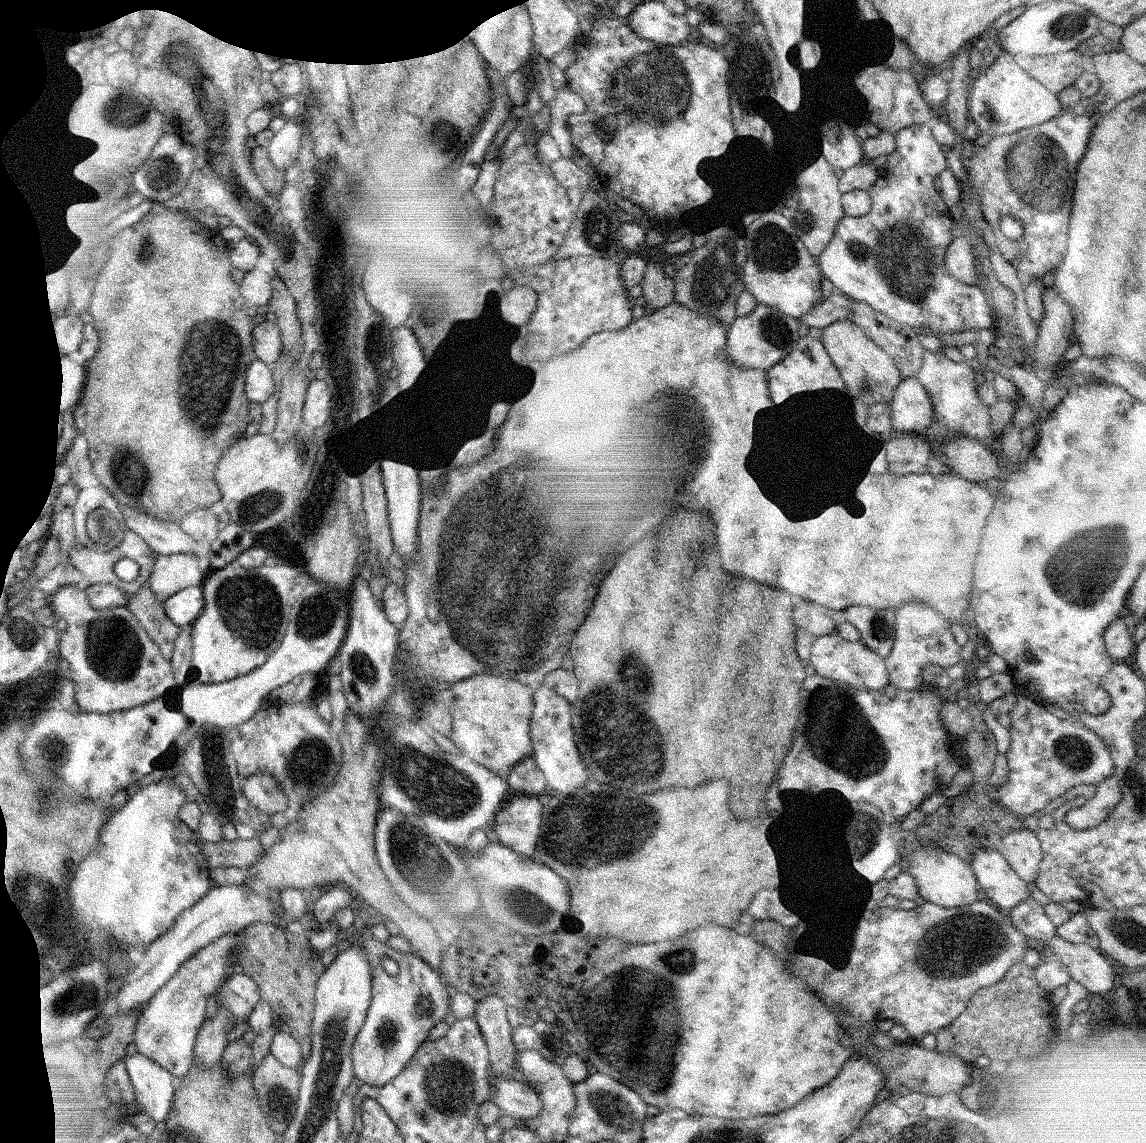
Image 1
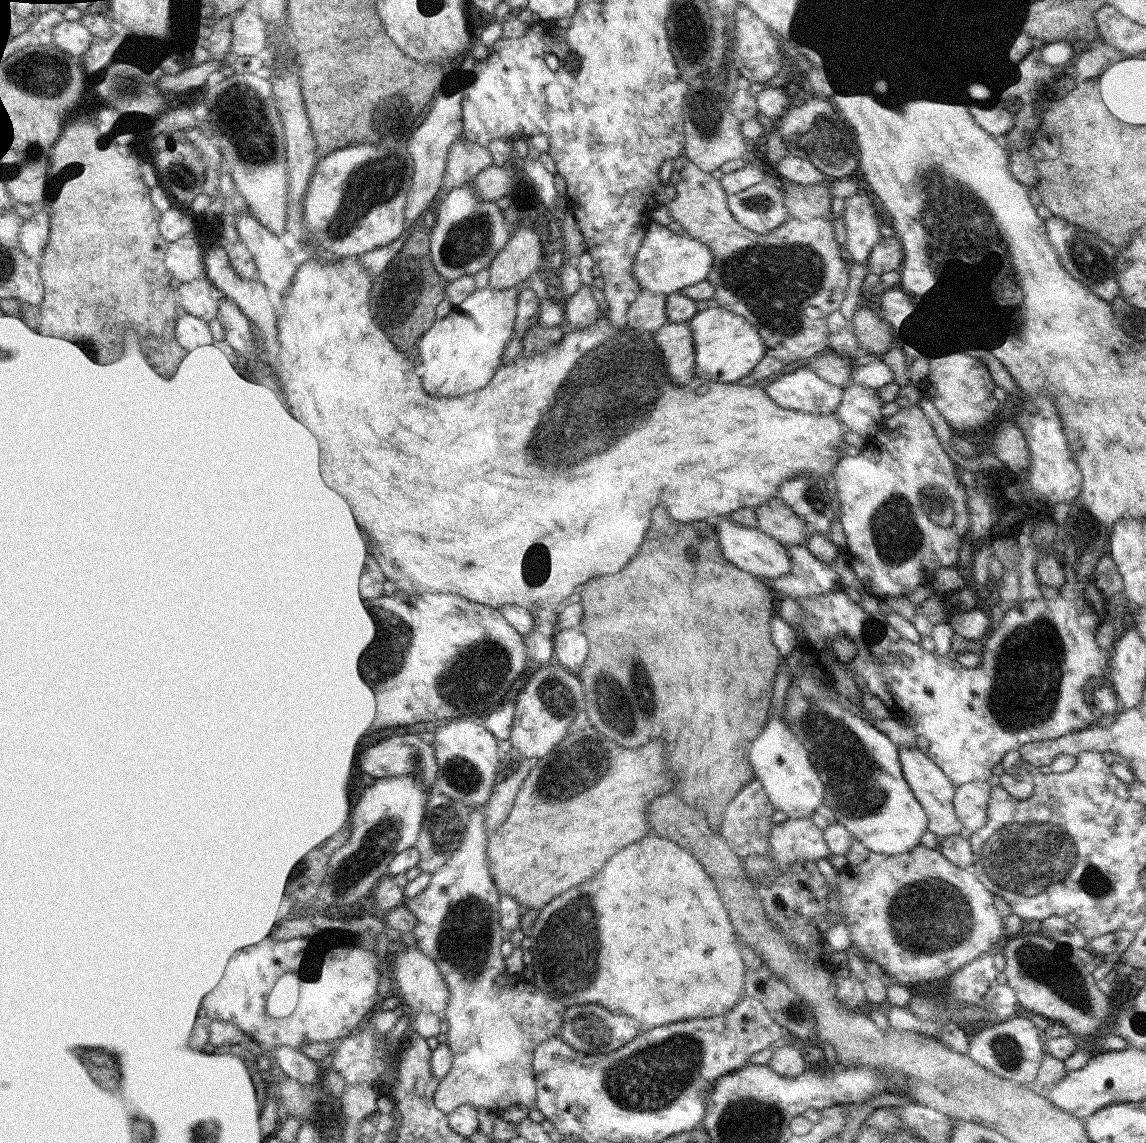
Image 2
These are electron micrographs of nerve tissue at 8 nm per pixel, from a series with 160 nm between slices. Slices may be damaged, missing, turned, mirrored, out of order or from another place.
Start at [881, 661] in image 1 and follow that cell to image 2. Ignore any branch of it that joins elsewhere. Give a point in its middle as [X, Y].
[749, 549]

